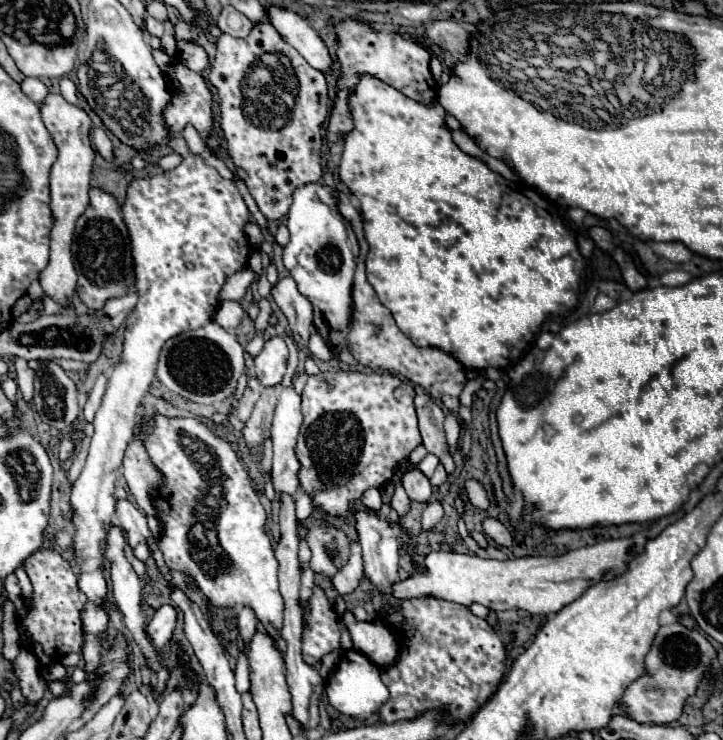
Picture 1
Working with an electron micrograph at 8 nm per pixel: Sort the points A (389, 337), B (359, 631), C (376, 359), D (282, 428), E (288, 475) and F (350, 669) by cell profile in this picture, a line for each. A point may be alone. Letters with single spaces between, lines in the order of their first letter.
A C
B
D E
F

